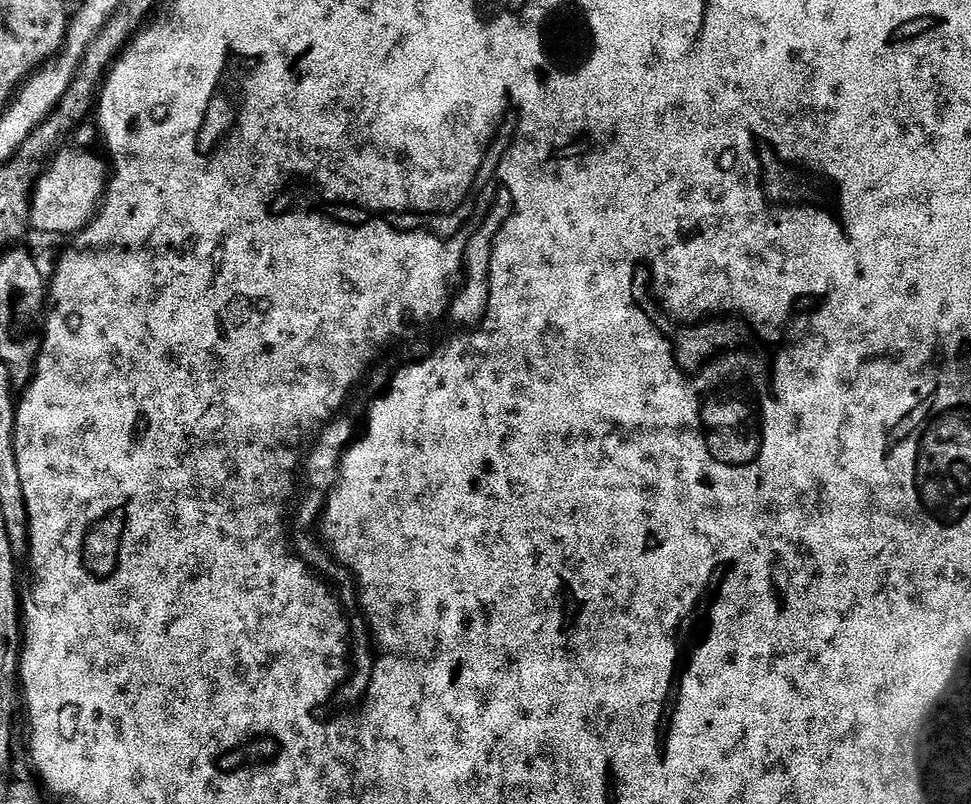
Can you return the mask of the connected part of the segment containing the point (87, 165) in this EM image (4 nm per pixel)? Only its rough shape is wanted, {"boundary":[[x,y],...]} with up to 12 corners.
{"boundary":[[68,146],[32,190],[33,229],[71,237],[96,217],[109,165]]}

